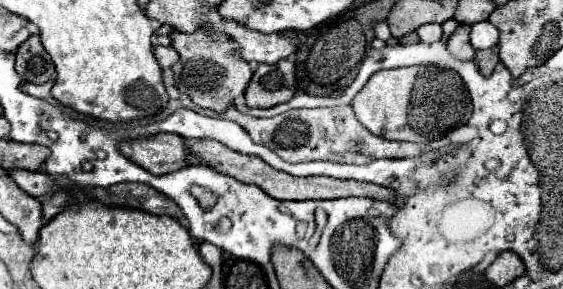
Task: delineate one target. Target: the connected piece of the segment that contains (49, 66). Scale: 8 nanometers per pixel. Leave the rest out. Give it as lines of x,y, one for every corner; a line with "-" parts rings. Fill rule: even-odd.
32,34
16,50
16,72
22,78
22,82
44,84
44,82
52,80
54,62
50,60
48,52
44,50
38,34

